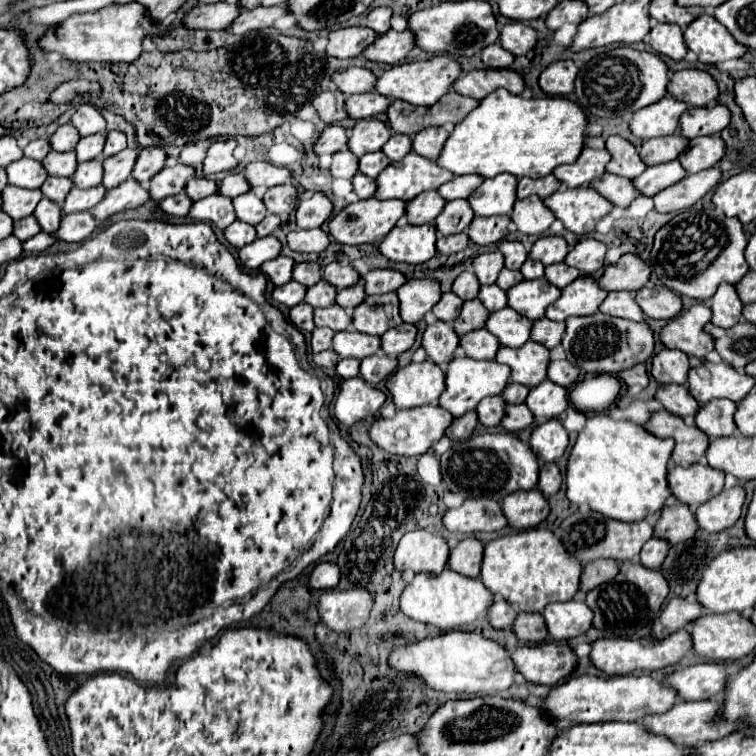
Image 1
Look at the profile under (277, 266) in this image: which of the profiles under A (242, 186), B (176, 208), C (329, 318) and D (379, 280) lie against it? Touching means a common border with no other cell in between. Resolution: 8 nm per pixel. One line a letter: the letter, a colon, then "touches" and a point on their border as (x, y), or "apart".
A: apart
B: apart
C: apart
D: apart

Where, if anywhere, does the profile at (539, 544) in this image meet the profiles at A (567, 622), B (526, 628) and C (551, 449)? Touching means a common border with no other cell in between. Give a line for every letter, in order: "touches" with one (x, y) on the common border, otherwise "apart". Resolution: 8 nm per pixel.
A: touches (557, 601)
B: touches (529, 612)
C: apart

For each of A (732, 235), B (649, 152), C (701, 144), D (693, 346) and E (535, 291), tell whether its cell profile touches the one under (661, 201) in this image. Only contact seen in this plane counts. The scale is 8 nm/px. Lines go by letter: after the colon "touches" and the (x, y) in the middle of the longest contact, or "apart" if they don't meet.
A: touches (686, 208)
B: apart
C: touches (702, 169)
D: apart
E: apart

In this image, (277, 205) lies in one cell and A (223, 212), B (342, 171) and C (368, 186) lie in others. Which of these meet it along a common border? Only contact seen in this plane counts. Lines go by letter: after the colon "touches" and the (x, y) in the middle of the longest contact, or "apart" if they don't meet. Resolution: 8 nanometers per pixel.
A: apart
B: apart
C: apart

